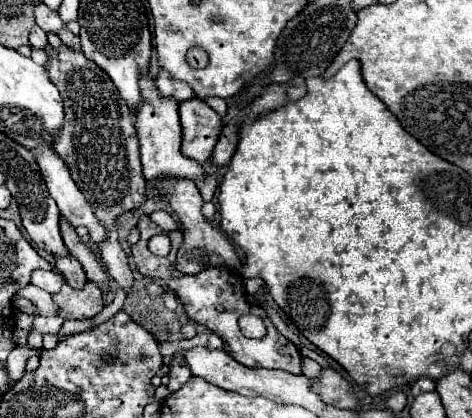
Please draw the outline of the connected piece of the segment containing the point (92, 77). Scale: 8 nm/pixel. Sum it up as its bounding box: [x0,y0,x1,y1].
[45,45,147,293]

